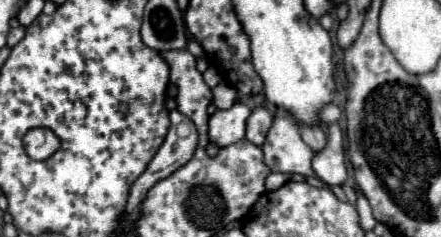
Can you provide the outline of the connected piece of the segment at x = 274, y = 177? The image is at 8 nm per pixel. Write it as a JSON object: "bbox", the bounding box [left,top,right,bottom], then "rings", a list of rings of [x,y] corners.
{"bbox":[265,173,291,191],"rings":[[[271,173],[269,177],[267,177],[267,181],[265,181],[265,185],[267,185],[267,191],[275,191],[275,189],[279,189],[283,183],[287,183],[291,179],[291,173]]]}

